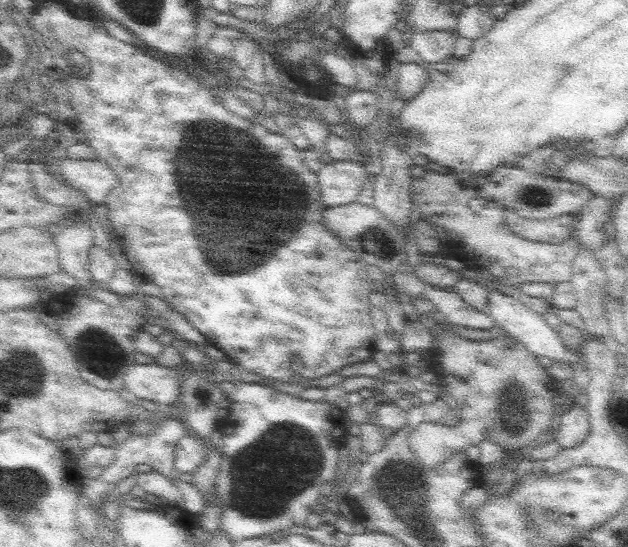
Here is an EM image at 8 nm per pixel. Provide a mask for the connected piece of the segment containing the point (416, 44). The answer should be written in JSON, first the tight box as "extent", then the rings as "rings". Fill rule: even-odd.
{"extent":[407,30,457,63],"rings":[[[456,30],[413,32],[407,35],[410,45],[427,63],[444,63],[454,57],[457,37]]]}

